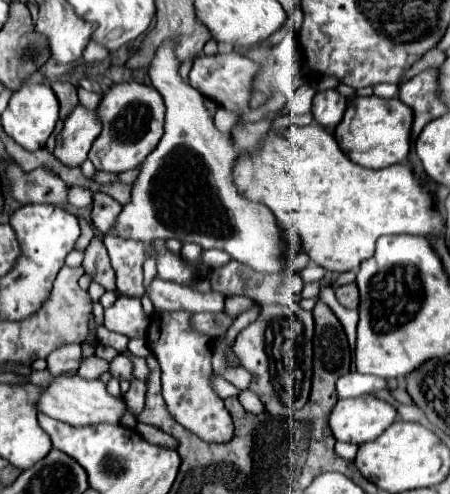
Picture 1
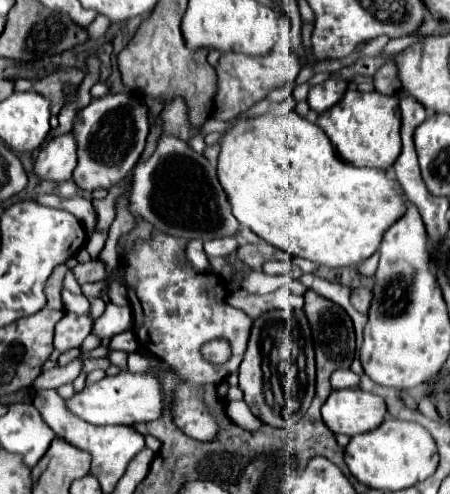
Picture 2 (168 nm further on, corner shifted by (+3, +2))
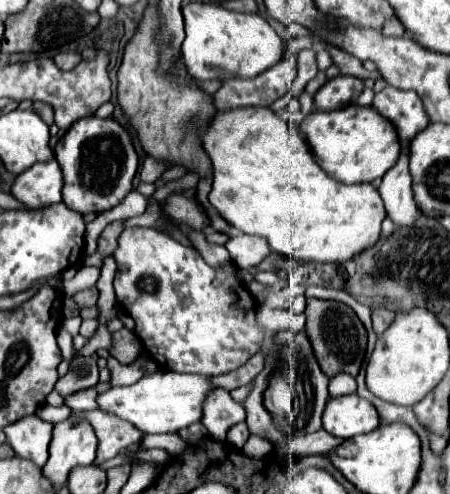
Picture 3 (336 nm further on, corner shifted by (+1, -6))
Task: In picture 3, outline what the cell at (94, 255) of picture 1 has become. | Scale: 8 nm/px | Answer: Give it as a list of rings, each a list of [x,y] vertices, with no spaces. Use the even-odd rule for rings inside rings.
[[[88,288],[88,290],[82,290],[74,296],[74,304],[78,308],[90,308],[90,306],[96,306],[96,300],[98,300],[98,290],[96,288]]]

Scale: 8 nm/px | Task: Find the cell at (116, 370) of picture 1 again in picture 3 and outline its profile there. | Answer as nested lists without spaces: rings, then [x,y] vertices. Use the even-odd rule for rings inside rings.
[[[74,356],[70,360],[70,370],[56,382],[54,390],[66,398],[72,392],[78,392],[78,390],[84,390],[84,388],[90,388],[96,384],[98,384],[96,360],[92,356],[88,356],[88,358]]]

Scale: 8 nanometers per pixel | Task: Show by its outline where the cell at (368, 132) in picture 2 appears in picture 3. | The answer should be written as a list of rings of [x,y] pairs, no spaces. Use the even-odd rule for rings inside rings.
[[[346,106],[332,112],[310,112],[300,122],[300,136],[308,142],[316,164],[334,180],[346,184],[372,182],[382,178],[400,156],[396,128],[384,120],[372,106]]]

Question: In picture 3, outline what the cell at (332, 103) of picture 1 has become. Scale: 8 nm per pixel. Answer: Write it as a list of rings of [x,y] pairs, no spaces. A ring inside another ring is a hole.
[[[338,74],[330,78],[316,94],[314,94],[314,108],[316,110],[336,110],[356,102],[362,94],[364,82],[356,76]]]

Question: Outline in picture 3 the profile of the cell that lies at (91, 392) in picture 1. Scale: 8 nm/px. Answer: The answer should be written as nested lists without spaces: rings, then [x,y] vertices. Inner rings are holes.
[[[160,370],[156,374],[142,376],[136,384],[124,388],[110,388],[98,396],[100,410],[108,410],[122,420],[132,422],[144,434],[164,434],[188,428],[202,420],[202,404],[208,392],[216,390],[210,376],[202,374],[176,374],[172,370]]]

